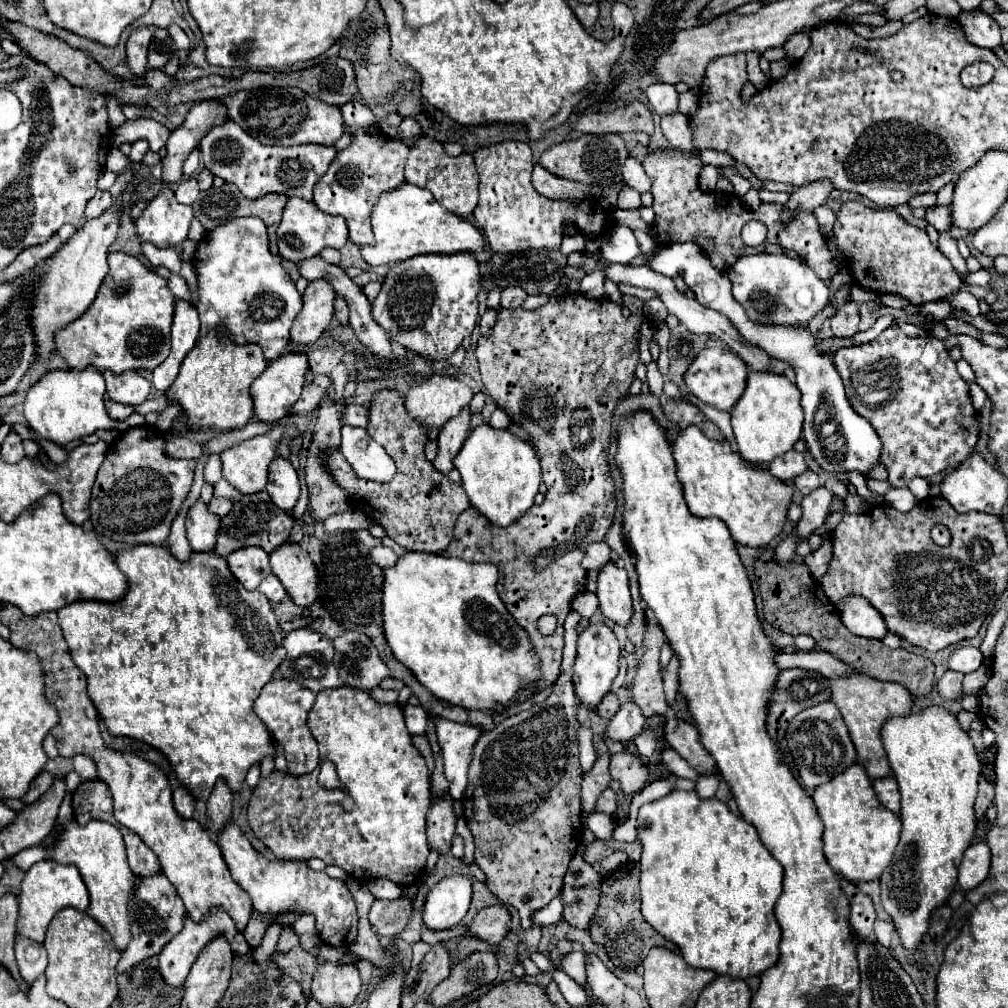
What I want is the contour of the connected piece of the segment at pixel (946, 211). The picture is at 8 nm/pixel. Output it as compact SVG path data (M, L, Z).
M932 206L926 210L924 220L938 230L950 228L950 206Z

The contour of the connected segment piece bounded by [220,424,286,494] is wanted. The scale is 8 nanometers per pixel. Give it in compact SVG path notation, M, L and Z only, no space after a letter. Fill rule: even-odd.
M284 424L272 426L266 434L244 440L222 452L224 478L242 494L262 492L268 480L268 466L274 460L280 440L284 438Z

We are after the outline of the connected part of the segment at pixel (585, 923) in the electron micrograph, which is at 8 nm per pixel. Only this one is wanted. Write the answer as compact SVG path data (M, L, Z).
M578 854L570 860L570 868L564 876L562 900L564 900L564 920L574 926L588 930L590 918L598 908L600 898L600 874L584 862Z

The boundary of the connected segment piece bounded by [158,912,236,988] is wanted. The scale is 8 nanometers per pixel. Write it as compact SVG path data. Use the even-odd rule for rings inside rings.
M214 912L214 916L210 916L210 920L206 920L206 924L194 924L190 920L190 916L186 916L186 924L182 928L182 932L170 942L166 944L166 950L162 950L158 954L158 960L160 960L160 974L164 978L164 982L172 988L182 988L184 986L184 980L194 964L194 960L198 958L198 954L214 940L214 938L220 938L224 936L228 942L232 942L232 938L236 936L236 926L234 922L230 920L230 916L226 916L226 912Z

